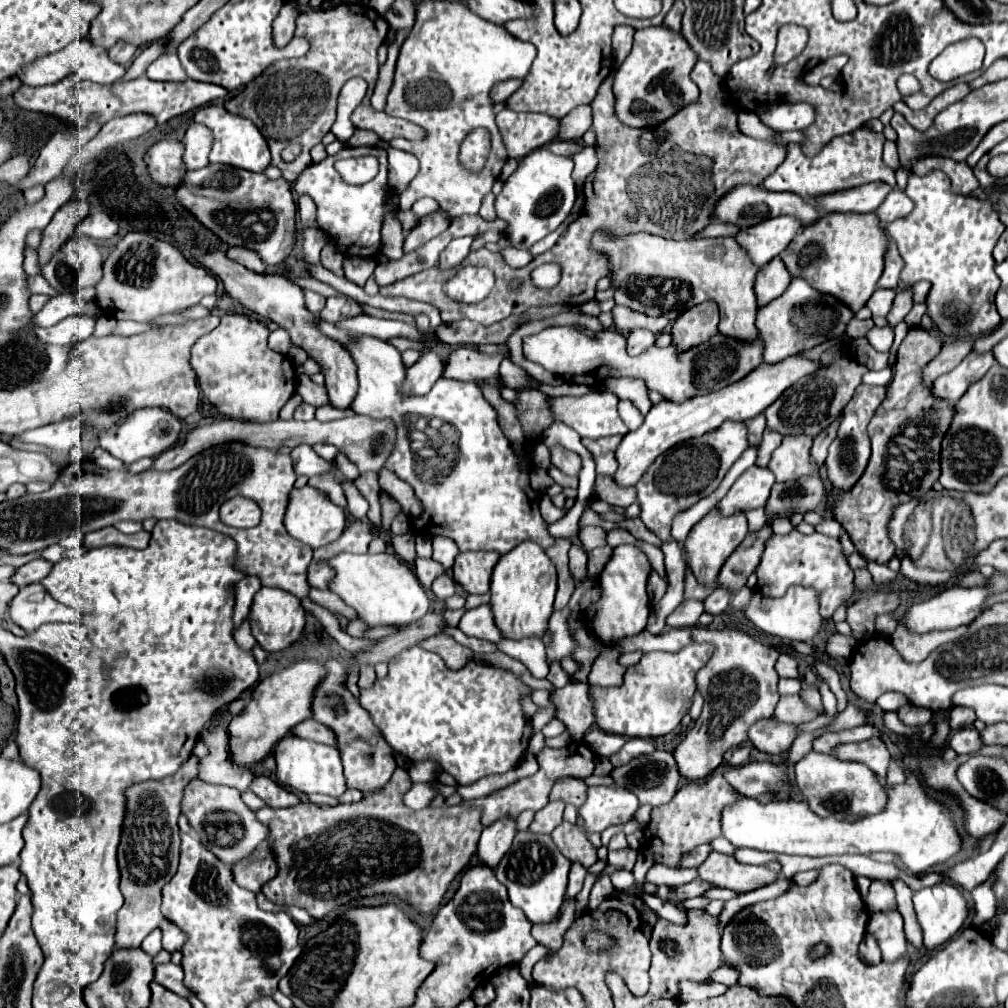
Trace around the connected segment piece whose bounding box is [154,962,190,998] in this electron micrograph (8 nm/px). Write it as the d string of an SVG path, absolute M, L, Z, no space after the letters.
M168 962L168 964L158 964L158 966L156 966L156 972L154 972L154 980L156 980L158 984L162 984L164 988L172 990L174 994L178 994L178 996L182 996L182 998L188 998L188 996L190 996L190 990L184 986L182 974L184 974L182 966L176 966L176 964L172 964L172 962Z

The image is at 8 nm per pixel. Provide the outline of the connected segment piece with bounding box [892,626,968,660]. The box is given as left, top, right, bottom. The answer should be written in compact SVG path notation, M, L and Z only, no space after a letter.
M898 626L896 632L892 634L892 640L906 660L924 660L938 644L956 640L958 636L962 636L962 632L966 632L966 628L968 626L954 628L954 630L934 630L926 634L916 634L916 632L906 630L904 626Z

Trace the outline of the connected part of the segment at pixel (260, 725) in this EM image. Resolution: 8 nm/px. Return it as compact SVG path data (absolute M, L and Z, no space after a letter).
M302 660L300 664L292 664L284 670L278 670L264 678L252 694L252 700L246 704L242 714L238 714L230 726L230 750L234 752L234 760L248 768L254 762L260 762L272 746L282 740L296 724L312 718L312 700L314 692L326 678L326 666L318 660Z

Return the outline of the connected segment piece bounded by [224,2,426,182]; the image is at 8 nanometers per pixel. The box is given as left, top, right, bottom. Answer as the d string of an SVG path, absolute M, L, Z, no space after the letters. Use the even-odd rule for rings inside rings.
M362 2L340 3L338 8L310 12L308 16L300 14L296 20L296 36L306 36L310 40L310 52L298 60L278 60L270 64L262 72L260 84L258 80L254 80L254 84L248 84L238 96L224 102L224 108L228 112L254 122L254 126L268 142L268 148L272 152L272 166L278 166L288 182L294 182L302 174L302 170L310 164L310 148L318 144L326 132L330 132L336 120L338 92L344 82L354 76L360 76L368 82L368 92L352 114L352 122L356 128L372 130L384 142L390 142L396 136L402 136L406 140L422 140L426 136L424 128L410 124L408 120L376 112L370 106L370 96L374 92L380 72L376 50L386 40L388 28L388 22ZM288 144L302 146L302 152L292 162L280 158L282 150Z

